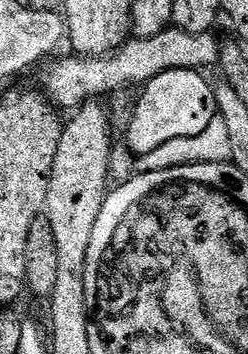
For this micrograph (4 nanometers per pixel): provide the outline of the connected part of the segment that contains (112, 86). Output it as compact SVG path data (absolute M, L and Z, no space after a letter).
M168 28L157 32L157 36L149 36L148 38L128 37L127 41L119 49L106 56L70 56L71 58L63 58L60 62L52 61L50 63L52 66L47 70L46 93L56 107L62 108L64 111L67 109L67 112L71 112L84 105L88 100L99 100L118 90L142 88L148 82L152 82L157 76L161 76L161 72L173 72L174 70L207 72L210 66L212 69L218 67L219 64L219 47L221 42L220 39L215 39L213 35L214 33L211 32L194 34L178 28Z

